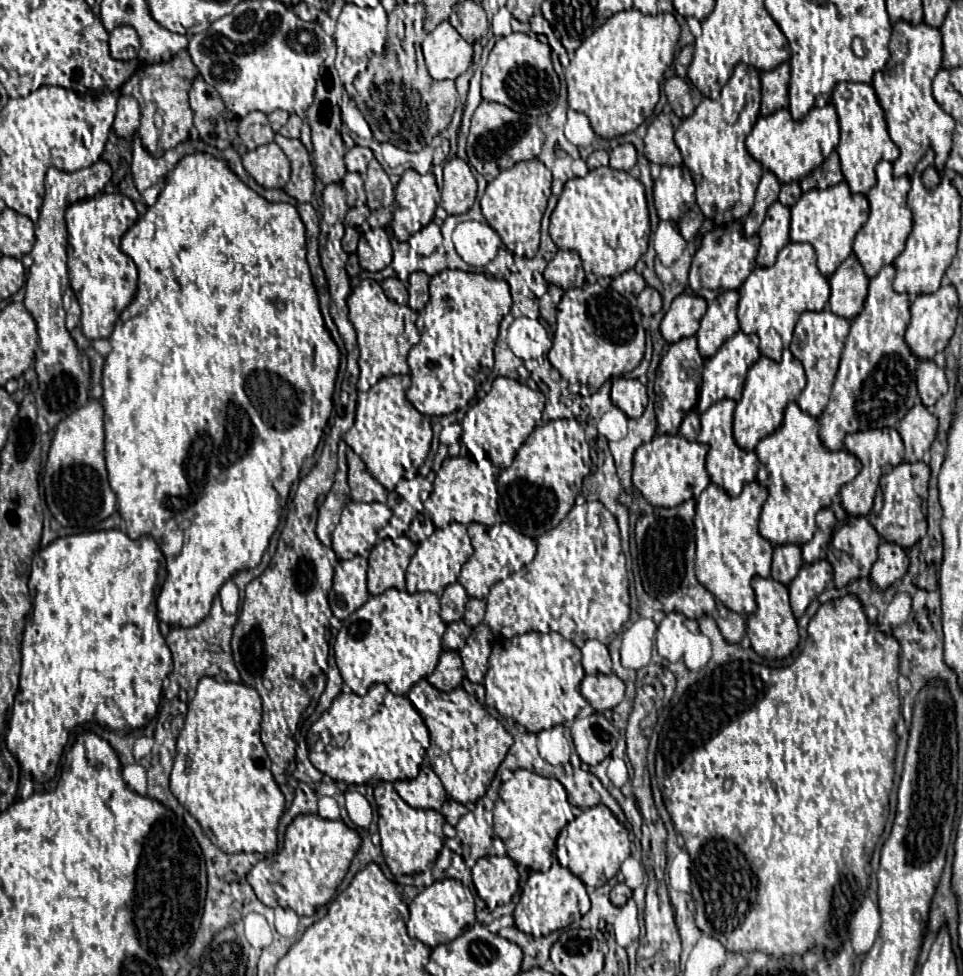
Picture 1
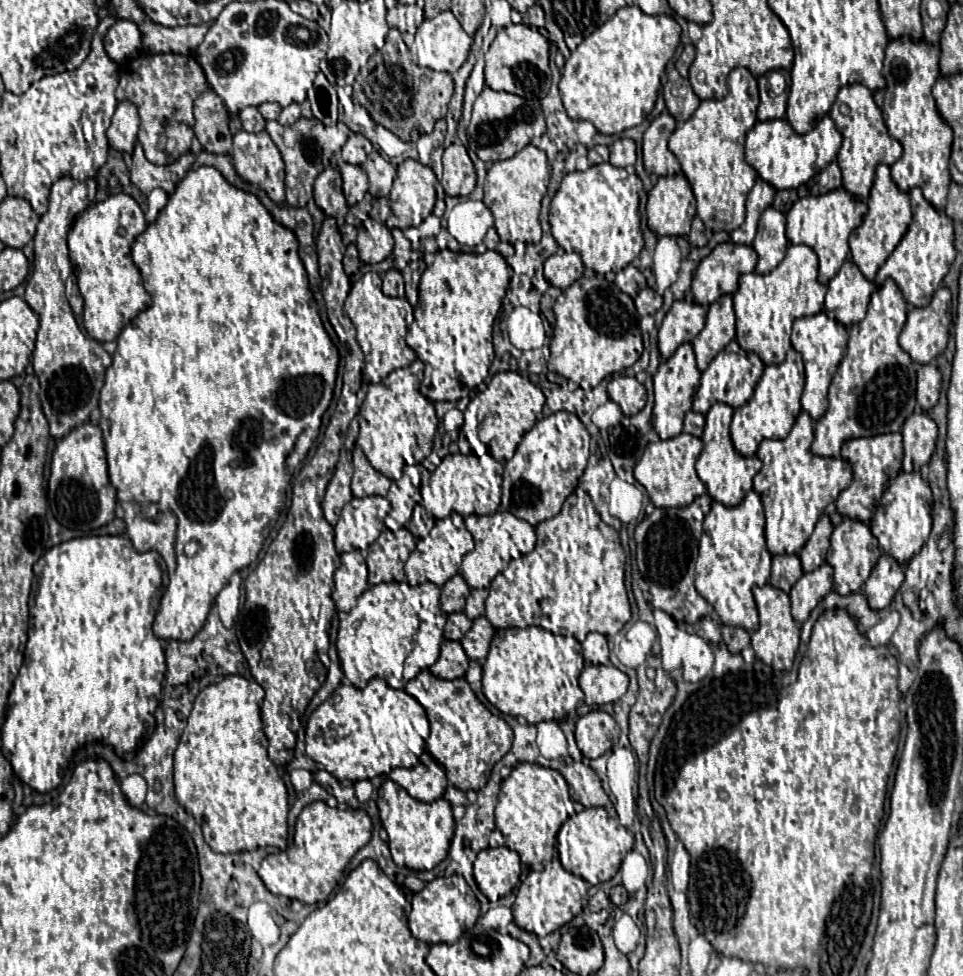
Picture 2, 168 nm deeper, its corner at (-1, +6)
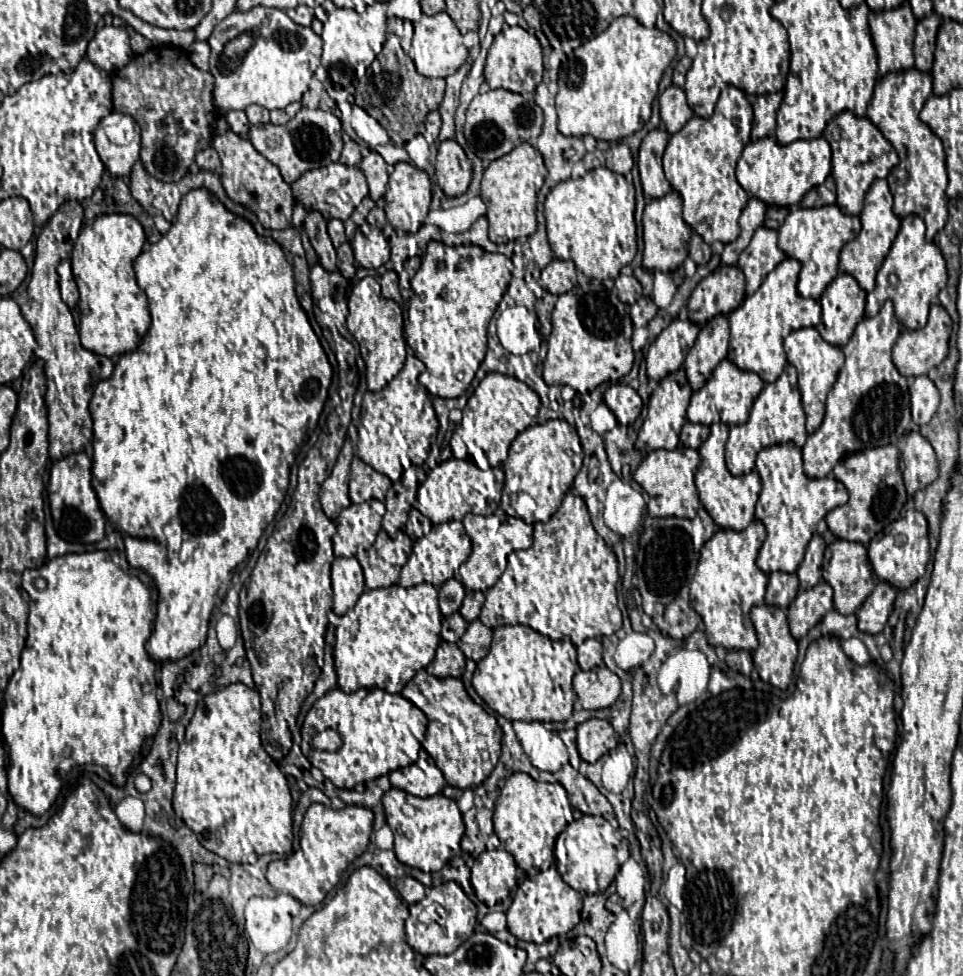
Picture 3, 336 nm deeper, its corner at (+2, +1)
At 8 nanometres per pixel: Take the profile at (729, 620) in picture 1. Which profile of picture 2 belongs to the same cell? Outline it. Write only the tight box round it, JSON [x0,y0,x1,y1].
[722,624,750,652]

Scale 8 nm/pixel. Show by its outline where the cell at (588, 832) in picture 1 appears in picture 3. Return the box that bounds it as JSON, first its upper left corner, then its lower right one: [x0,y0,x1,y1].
[554,815,629,893]

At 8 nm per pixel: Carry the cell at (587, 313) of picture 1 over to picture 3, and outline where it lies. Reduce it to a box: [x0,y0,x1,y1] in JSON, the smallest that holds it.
[543,289,633,393]

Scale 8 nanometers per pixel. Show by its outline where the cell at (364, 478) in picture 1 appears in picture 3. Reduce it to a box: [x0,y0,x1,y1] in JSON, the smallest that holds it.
[349,457,391,503]

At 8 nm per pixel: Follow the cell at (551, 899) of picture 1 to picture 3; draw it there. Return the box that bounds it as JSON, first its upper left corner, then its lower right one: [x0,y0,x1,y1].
[507,867,582,943]

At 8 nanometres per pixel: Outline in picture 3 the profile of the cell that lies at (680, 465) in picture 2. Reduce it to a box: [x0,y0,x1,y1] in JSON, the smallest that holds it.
[633,445,701,517]

